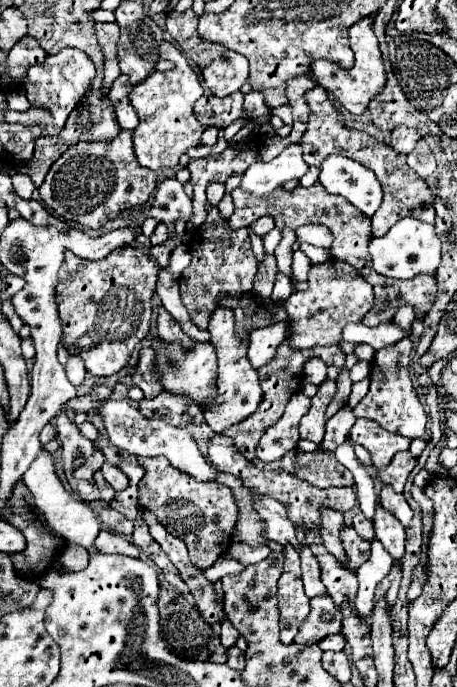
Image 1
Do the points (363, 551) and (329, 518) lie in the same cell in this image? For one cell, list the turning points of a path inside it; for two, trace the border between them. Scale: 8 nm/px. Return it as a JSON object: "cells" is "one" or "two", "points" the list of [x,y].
{"cells":"two","points":[[344,565],[346,563],[346,559],[344,548],[341,547],[340,530],[345,525]]}

